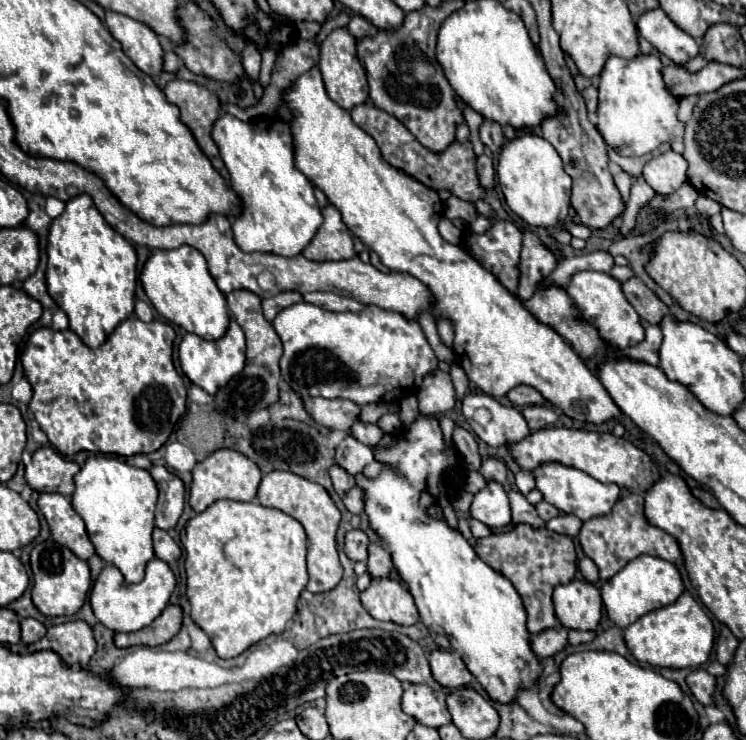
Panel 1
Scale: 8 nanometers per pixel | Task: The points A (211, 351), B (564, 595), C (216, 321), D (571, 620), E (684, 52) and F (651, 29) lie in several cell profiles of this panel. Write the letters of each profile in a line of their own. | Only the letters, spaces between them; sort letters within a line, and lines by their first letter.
A
B D
C
E F

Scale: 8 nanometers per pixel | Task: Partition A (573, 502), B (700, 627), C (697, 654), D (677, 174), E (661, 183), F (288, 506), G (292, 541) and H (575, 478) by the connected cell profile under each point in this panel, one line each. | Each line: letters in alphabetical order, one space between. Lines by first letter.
A H
B C
D E
F
G

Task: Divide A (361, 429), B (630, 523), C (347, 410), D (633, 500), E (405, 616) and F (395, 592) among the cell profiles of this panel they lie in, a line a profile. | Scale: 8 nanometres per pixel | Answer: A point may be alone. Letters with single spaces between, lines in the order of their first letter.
A
B D
C
E F

